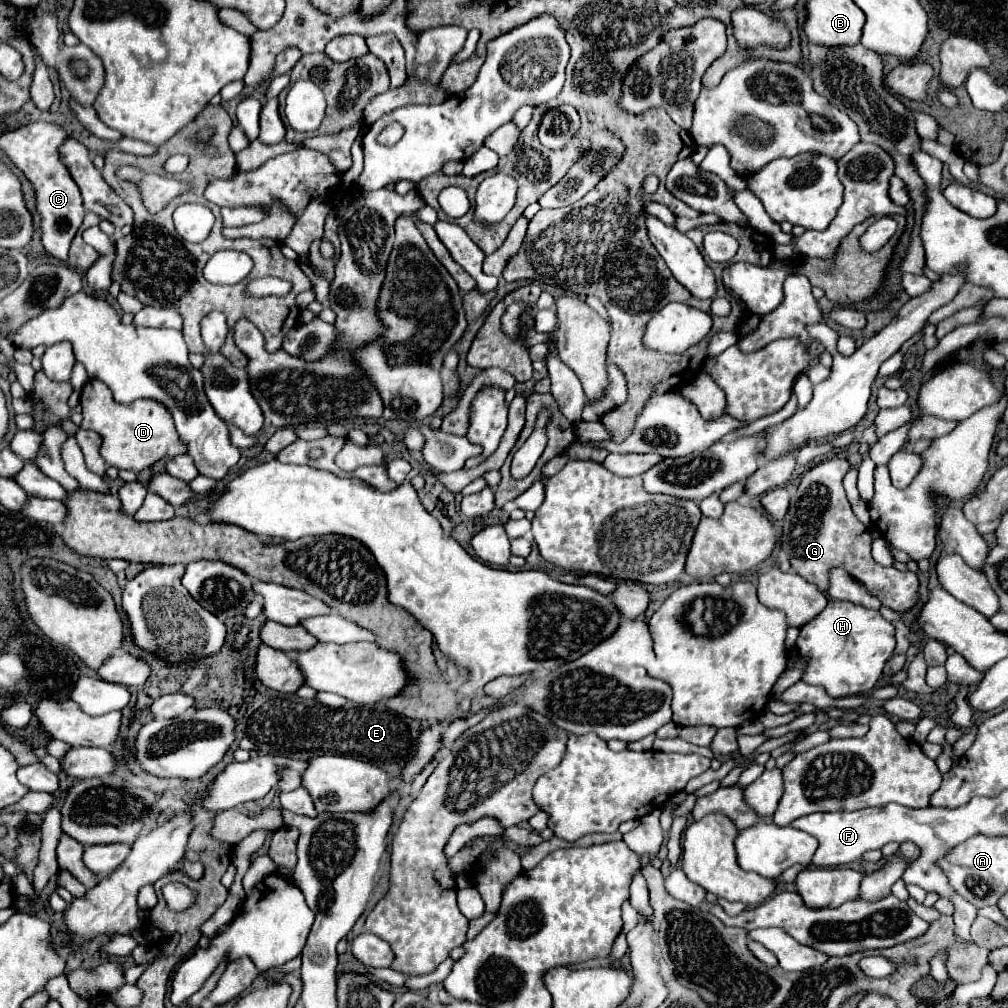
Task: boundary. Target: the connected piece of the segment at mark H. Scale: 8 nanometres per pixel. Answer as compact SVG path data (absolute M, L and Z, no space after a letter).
M829 600L825 610L801 628L797 650L801 656L809 656L803 682L823 686L831 698L843 698L833 694L867 694L875 688L887 658L895 650L895 628L879 610L863 608L853 602Z

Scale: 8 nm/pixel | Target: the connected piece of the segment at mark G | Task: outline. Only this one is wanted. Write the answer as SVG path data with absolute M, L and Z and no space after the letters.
M831 458L805 472L801 484L791 496L787 516L783 518L781 546L785 546L793 570L807 582L815 584L821 592L827 592L829 570L839 566L865 584L867 592L877 596L883 606L895 612L907 612L917 602L917 576L909 570L903 572L893 566L883 568L871 558L871 534L867 526L855 518L843 488L843 478L849 468L847 460Z

